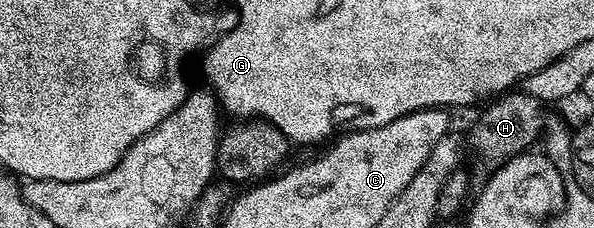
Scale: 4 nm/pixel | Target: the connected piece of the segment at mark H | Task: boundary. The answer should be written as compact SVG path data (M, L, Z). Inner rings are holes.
M508 91L496 96L486 106L487 110L471 125L471 145L479 156L479 165L486 171L494 171L511 157L530 150L535 140L545 133L543 121L544 102L522 91ZM516 92L516 93L515 93ZM492 104L492 105L491 105ZM491 105L491 106L490 106Z

